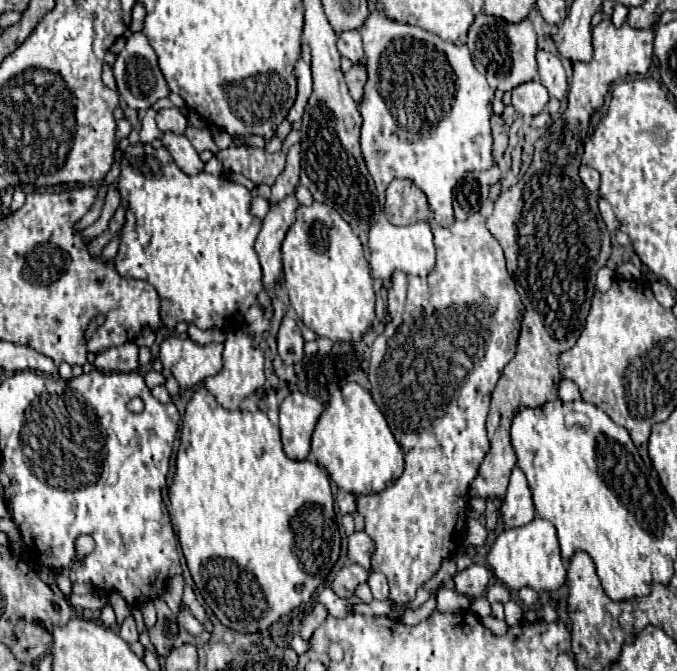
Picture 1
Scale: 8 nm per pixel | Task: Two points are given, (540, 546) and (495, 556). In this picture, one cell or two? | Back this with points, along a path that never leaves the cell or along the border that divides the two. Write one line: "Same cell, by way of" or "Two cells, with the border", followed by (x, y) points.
Same cell, by way of (532, 546), (512, 565)

